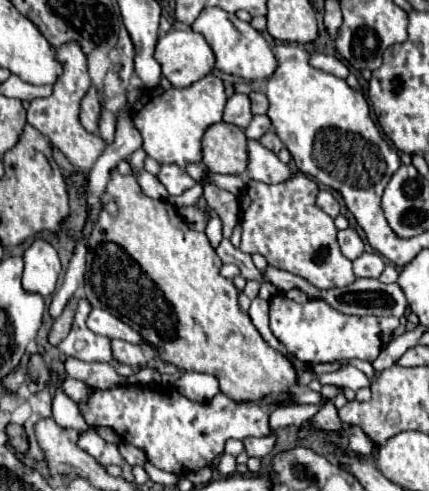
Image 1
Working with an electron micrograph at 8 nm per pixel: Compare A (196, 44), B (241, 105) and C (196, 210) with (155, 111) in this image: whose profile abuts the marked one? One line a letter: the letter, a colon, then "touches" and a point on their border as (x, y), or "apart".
A: touches (194, 81)
B: touches (224, 106)
C: apart

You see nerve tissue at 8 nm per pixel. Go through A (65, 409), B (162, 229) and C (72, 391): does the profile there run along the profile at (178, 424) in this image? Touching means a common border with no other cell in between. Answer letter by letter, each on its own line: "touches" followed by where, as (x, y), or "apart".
A: touches (81, 415)
B: touches (237, 400)
C: touches (84, 397)

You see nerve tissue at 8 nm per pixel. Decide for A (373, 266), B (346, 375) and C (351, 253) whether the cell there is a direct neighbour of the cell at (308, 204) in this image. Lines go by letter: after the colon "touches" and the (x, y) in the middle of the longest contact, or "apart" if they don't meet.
A: touches (353, 270)
B: apart
C: touches (340, 249)

